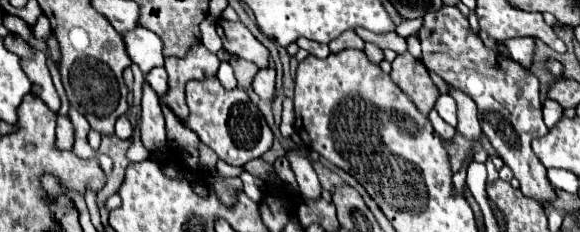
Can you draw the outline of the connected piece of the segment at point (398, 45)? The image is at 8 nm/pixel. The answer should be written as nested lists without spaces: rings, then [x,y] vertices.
[[[356,30],[356,34],[364,40],[364,42],[372,42],[376,44],[378,48],[390,48],[394,50],[396,54],[406,54],[406,40],[402,36],[398,36],[396,32],[390,32],[390,34],[374,34],[374,32],[368,32],[368,30]]]

